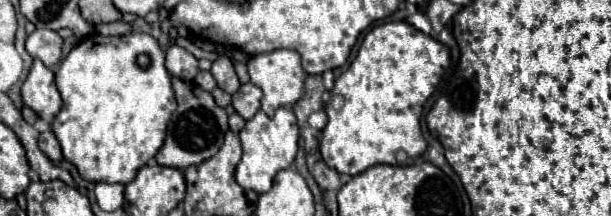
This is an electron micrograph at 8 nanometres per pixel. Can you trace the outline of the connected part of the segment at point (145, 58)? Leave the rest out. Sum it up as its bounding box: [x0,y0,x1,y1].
[51,33,177,185]

